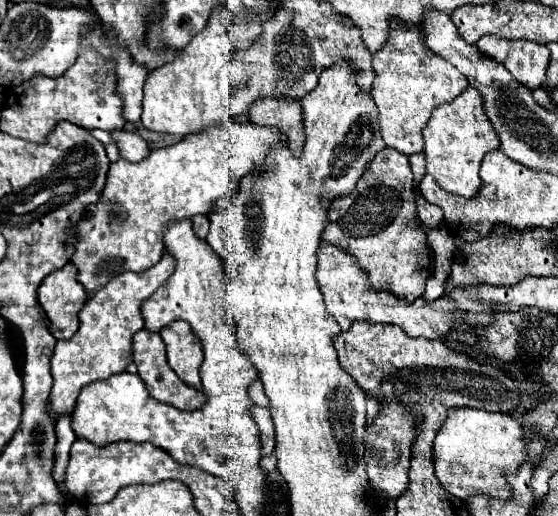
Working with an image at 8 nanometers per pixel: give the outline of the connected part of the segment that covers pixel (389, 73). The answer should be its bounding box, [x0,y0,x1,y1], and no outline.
[372,23,448,155]

